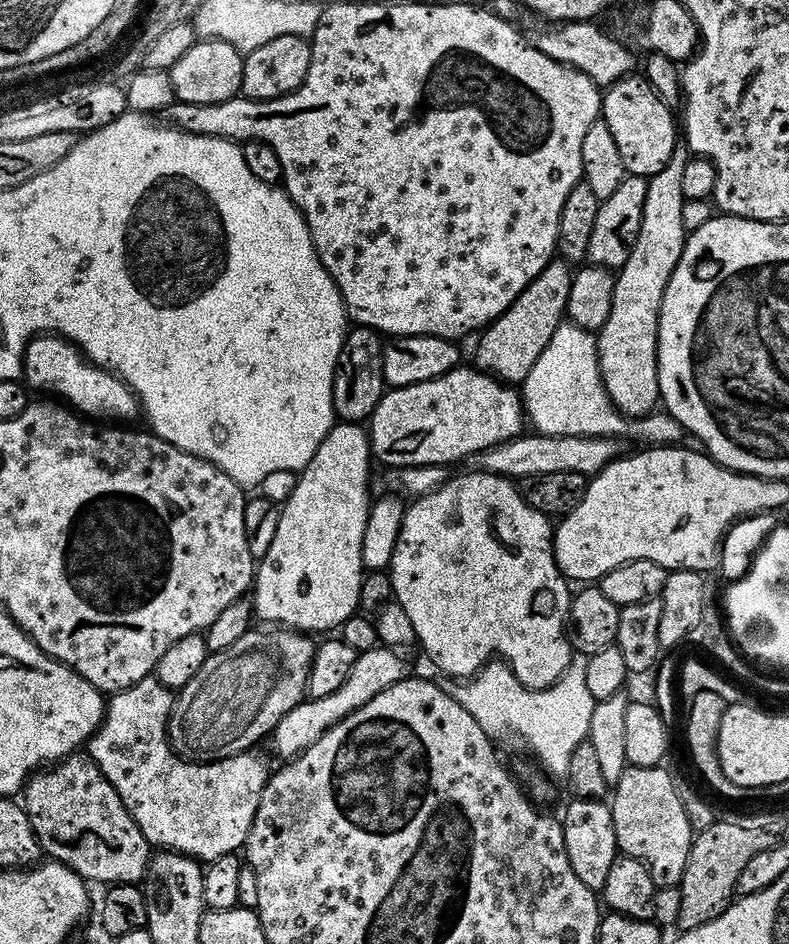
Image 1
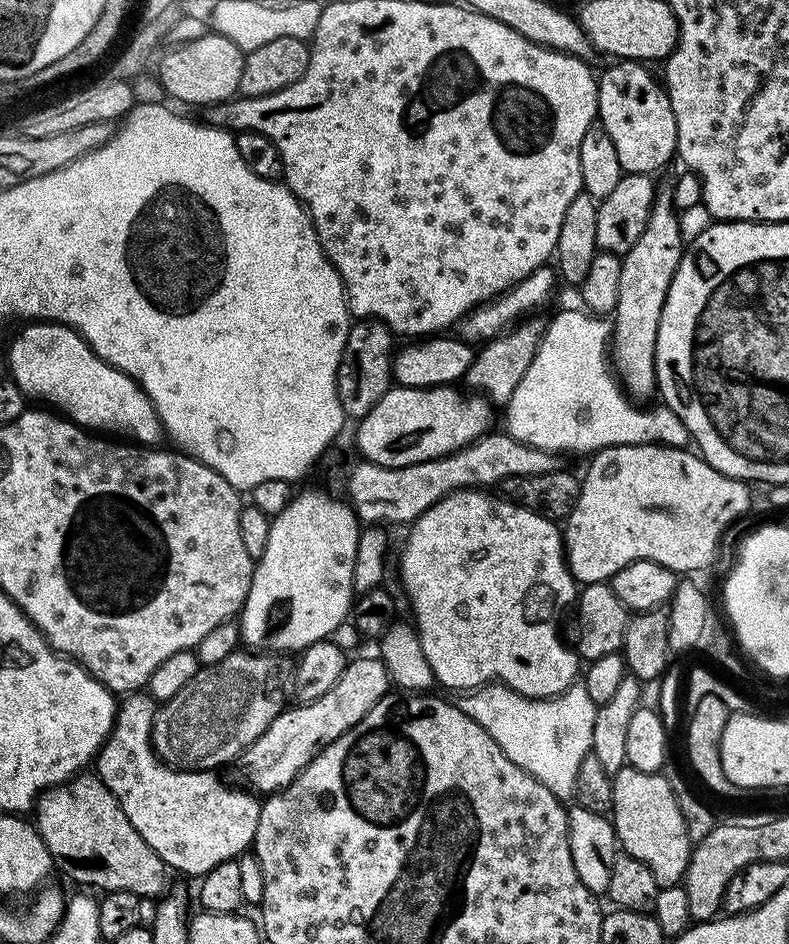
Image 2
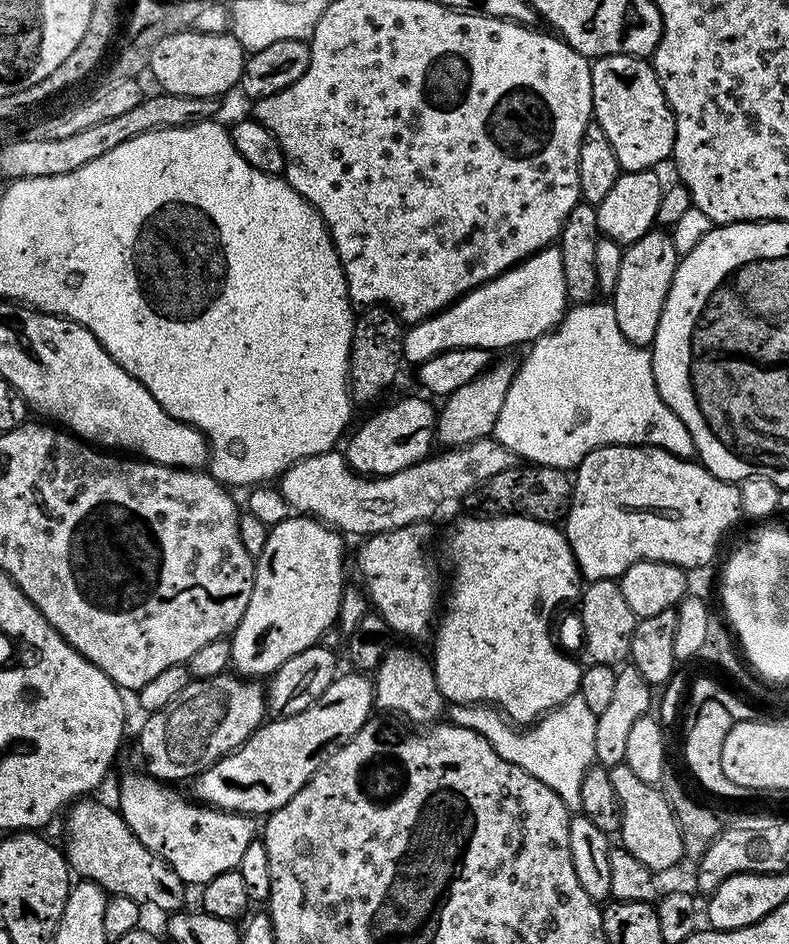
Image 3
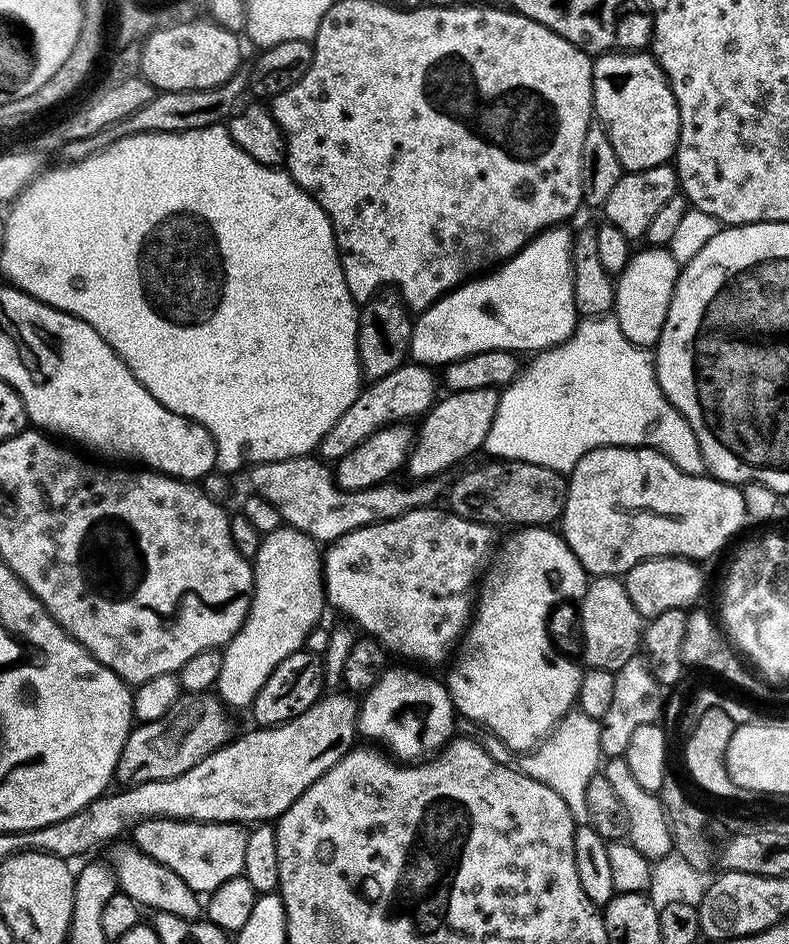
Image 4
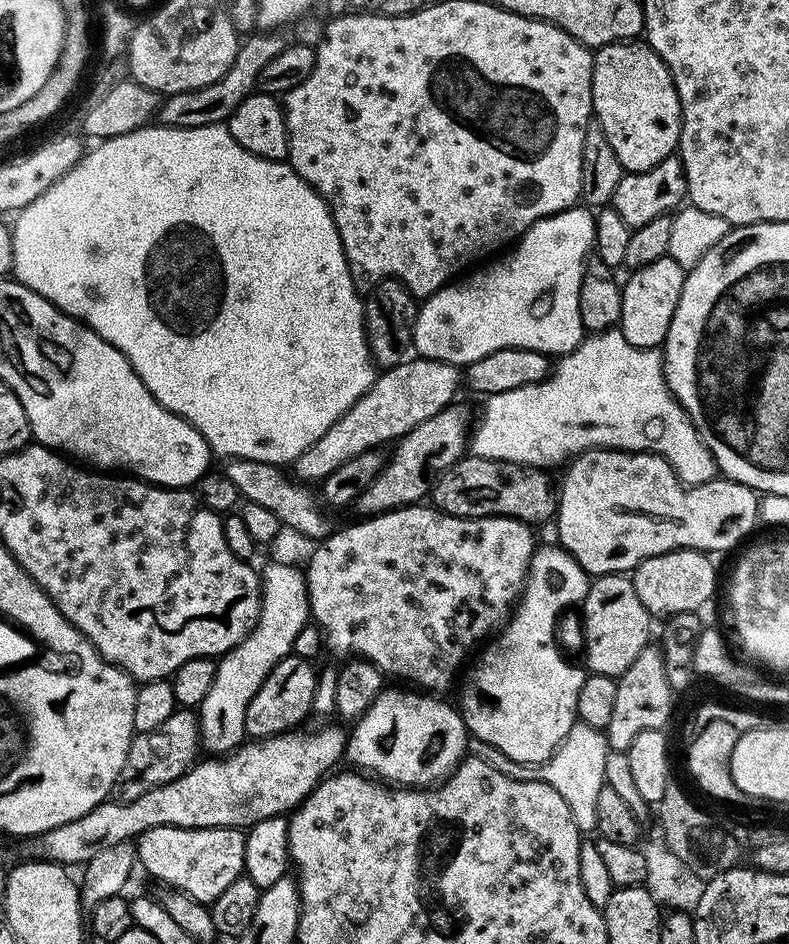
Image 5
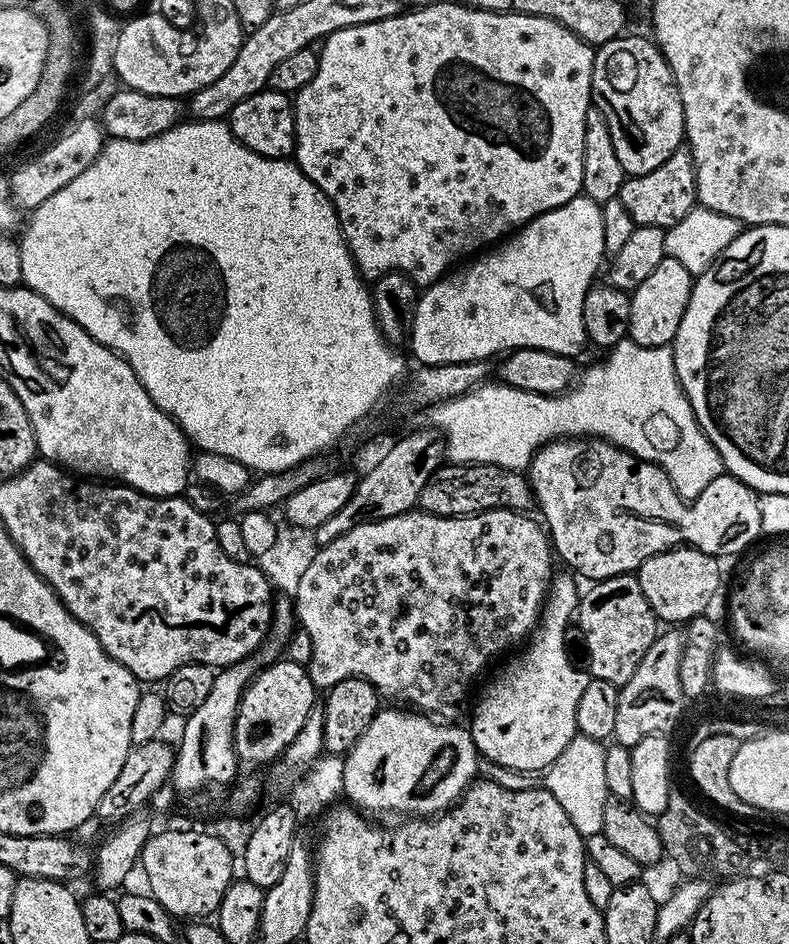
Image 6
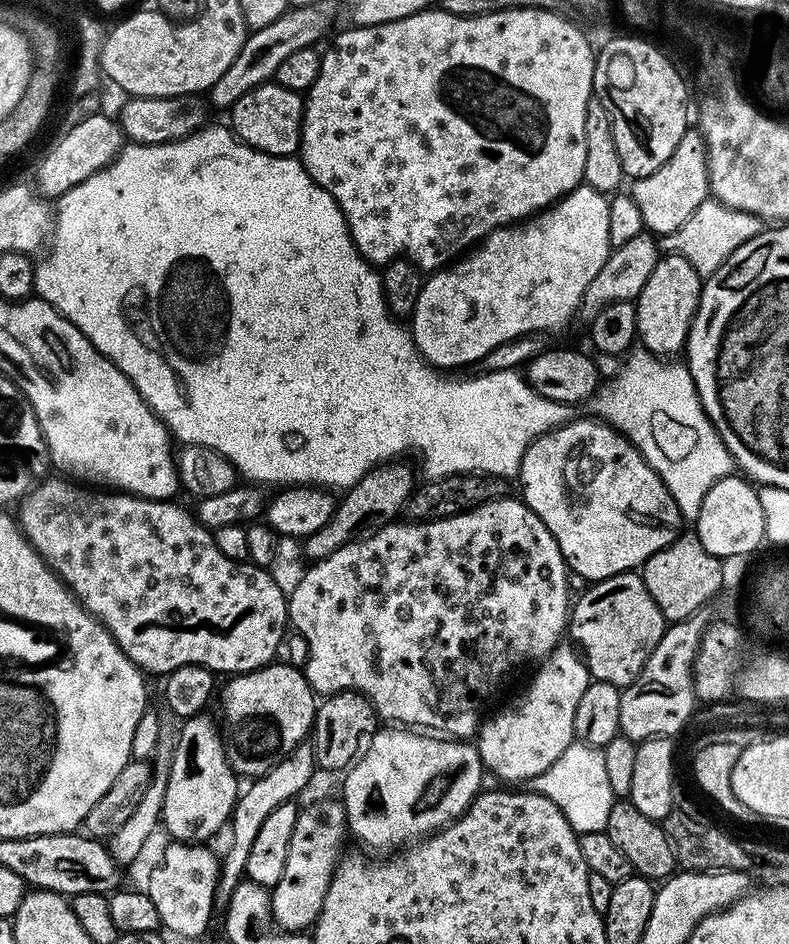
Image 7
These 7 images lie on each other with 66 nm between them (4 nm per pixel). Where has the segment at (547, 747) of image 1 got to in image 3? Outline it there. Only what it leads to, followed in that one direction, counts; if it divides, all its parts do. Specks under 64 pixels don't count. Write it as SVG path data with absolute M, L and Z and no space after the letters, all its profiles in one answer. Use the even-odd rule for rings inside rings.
M579 694L571 696L565 704L553 708L523 730L487 704L458 704L451 711L451 723L482 734L482 738L486 738L486 742L498 750L503 760L526 770L526 774L534 774L534 778L550 786L550 790L554 790L554 794L558 794L558 798L562 798L570 810L579 809L582 802L582 778L596 758L594 726L597 718L597 713L592 712L586 702L582 702Z

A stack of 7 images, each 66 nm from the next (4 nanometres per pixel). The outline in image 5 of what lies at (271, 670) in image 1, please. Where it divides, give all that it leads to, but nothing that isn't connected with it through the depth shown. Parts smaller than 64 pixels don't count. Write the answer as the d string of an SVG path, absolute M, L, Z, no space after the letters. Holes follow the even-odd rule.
M192 710L176 711L170 718L166 718L166 722L162 722L162 726L158 726L158 730L136 732L114 789L115 795L121 801L132 800L155 787L174 782L192 767L197 759L196 751L199 753L201 748L200 721L197 713Z

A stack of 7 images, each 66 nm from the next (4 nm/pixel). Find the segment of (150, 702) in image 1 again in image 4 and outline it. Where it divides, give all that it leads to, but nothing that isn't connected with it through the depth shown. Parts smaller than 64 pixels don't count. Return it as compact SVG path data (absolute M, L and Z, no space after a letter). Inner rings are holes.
M143 820L130 832L131 839L154 862L162 862L190 890L197 894L213 892L222 882L241 875L246 862L248 832L239 823L204 823L196 820Z

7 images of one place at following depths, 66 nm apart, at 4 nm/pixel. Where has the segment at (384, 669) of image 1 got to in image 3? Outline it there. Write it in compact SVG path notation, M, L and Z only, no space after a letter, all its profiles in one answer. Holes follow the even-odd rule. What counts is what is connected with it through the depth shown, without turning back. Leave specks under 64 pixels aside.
M351 670L337 675L316 701L293 716L269 719L248 741L195 777L195 797L209 807L267 816L286 804L366 721L373 719L376 689L371 675Z

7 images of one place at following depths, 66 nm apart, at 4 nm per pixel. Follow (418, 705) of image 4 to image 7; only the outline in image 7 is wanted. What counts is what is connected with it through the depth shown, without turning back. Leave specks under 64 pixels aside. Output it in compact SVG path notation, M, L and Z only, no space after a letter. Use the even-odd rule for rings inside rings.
M407 726L381 727L372 733L358 759L342 776L342 803L348 819L348 831L368 848L403 849L455 822L472 804L475 796L480 795L484 776L486 769L475 743L441 738Z

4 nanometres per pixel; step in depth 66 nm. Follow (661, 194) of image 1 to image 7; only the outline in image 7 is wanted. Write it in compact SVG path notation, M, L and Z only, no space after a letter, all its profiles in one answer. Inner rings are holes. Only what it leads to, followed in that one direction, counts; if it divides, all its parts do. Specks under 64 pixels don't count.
M675 254L661 255L654 274L642 286L636 306L636 334L639 343L657 358L672 358L676 351L688 342L688 331L700 301L702 278L686 258Z

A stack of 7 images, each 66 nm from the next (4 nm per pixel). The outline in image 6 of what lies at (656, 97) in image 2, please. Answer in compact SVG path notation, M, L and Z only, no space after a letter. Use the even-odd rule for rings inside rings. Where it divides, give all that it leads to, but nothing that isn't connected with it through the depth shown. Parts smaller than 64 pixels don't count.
M621 34L595 49L592 102L606 118L618 162L628 176L658 170L685 143L684 111L668 61L651 39Z

